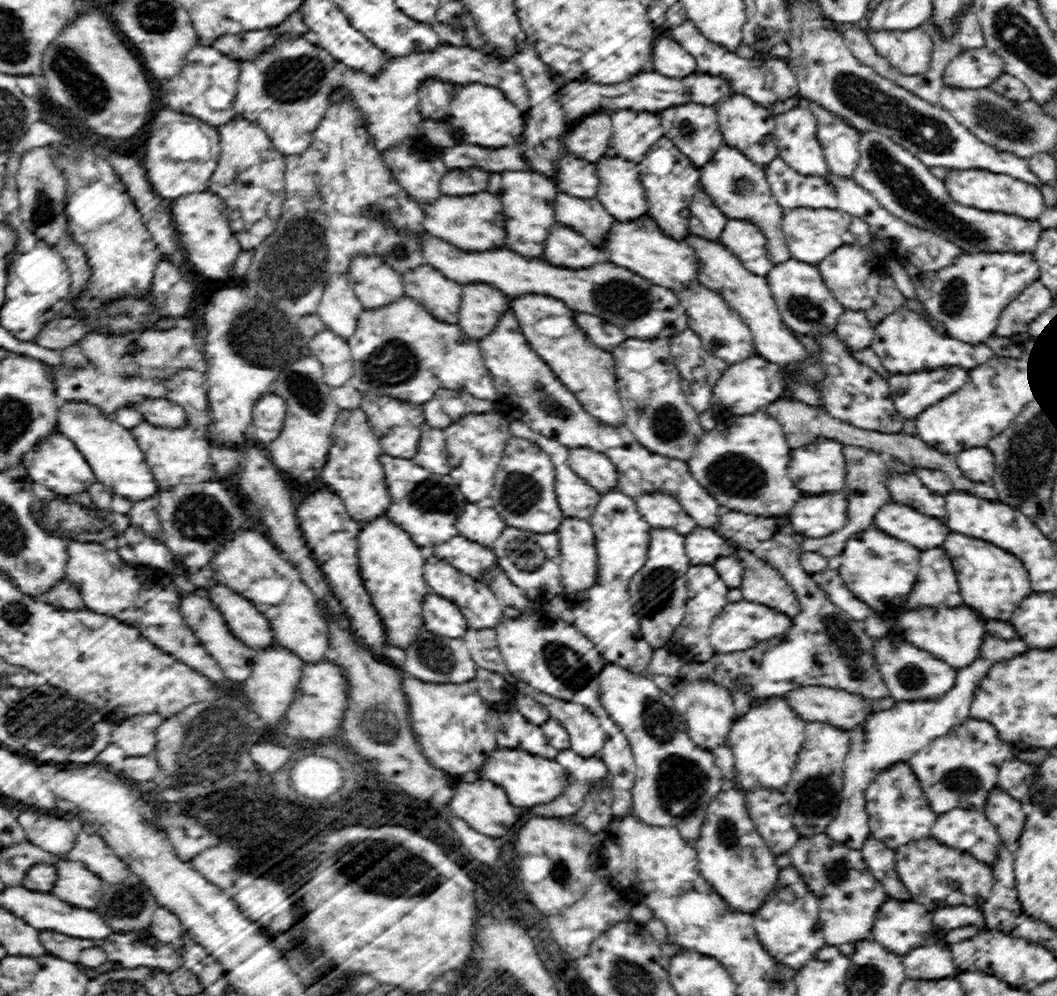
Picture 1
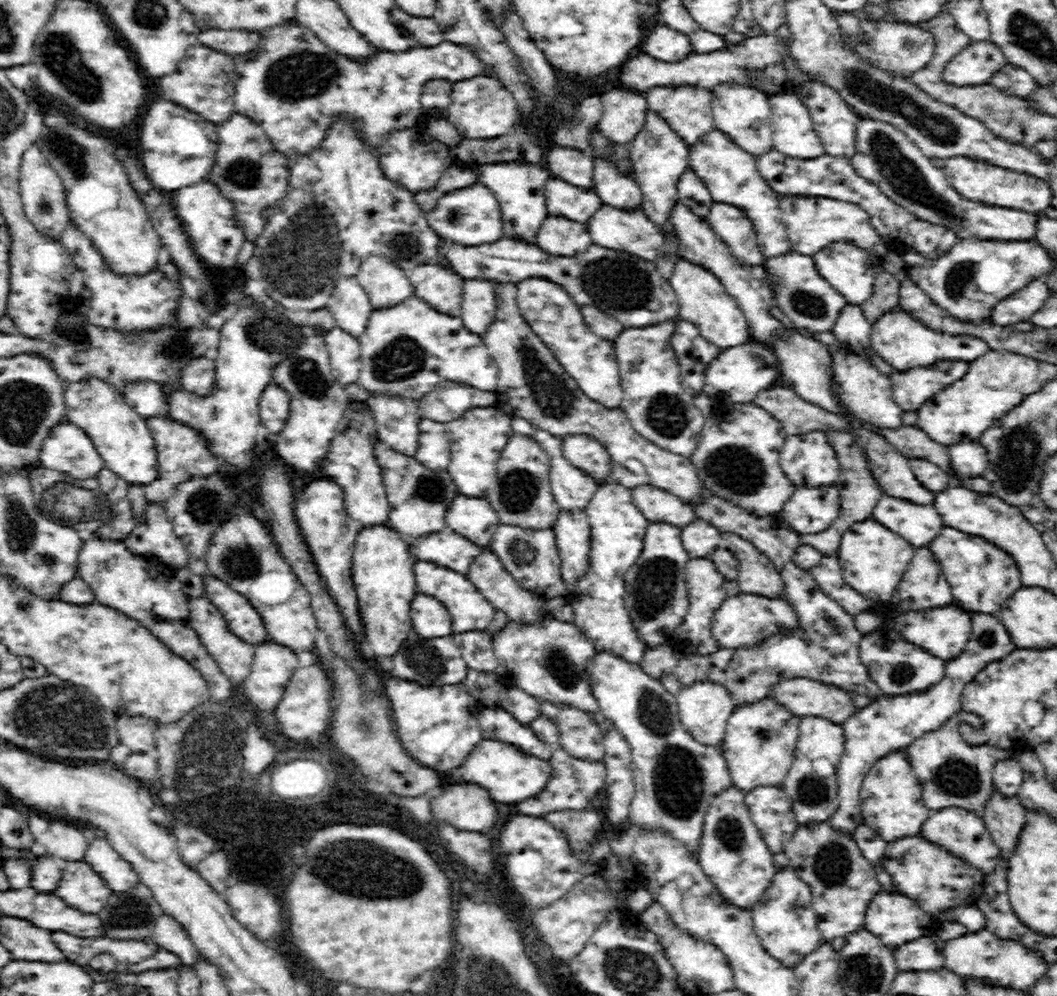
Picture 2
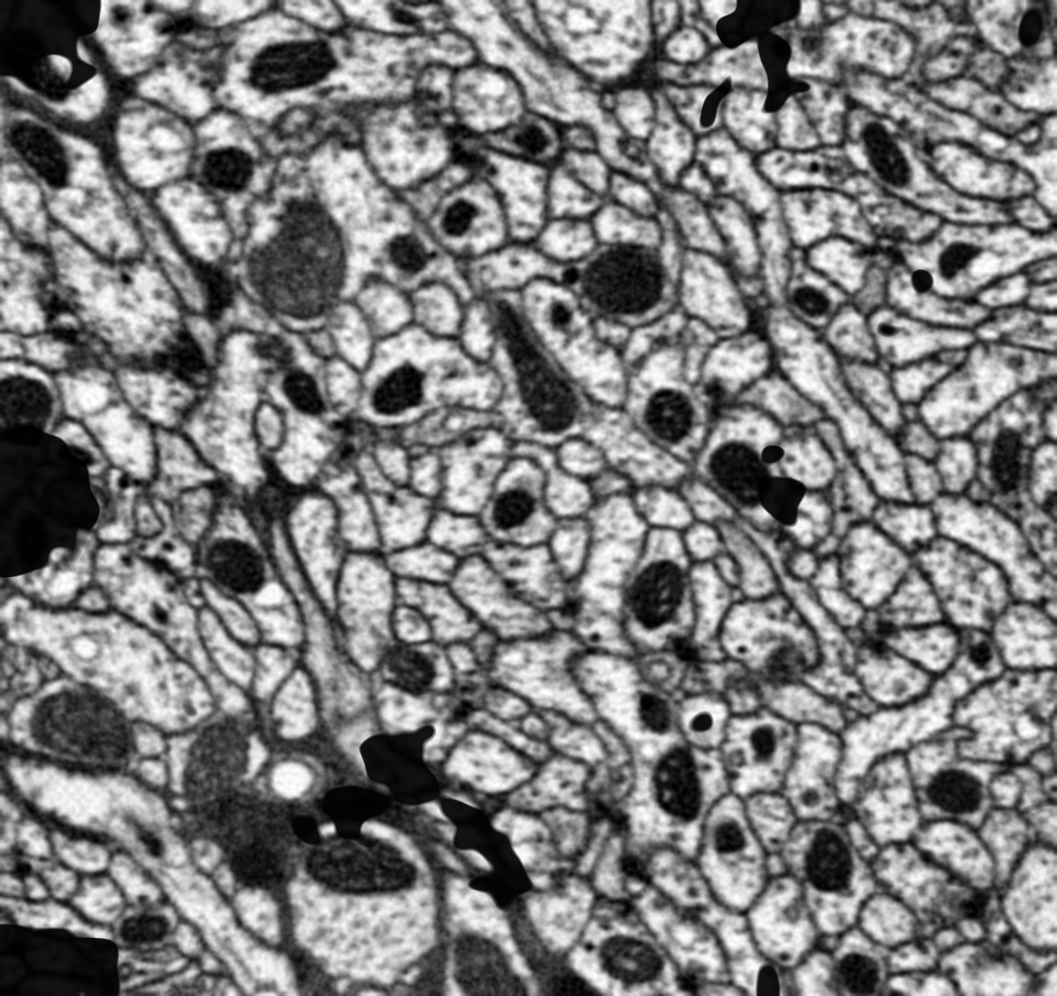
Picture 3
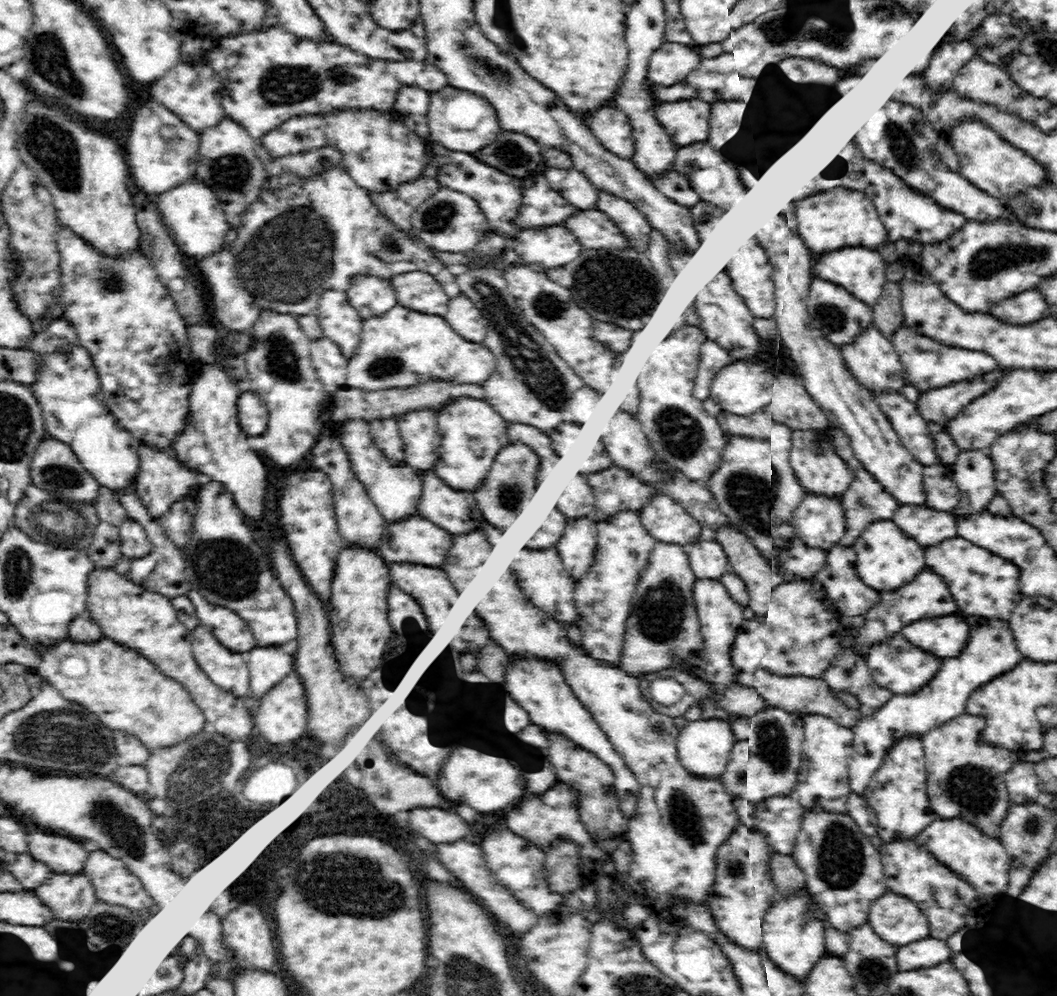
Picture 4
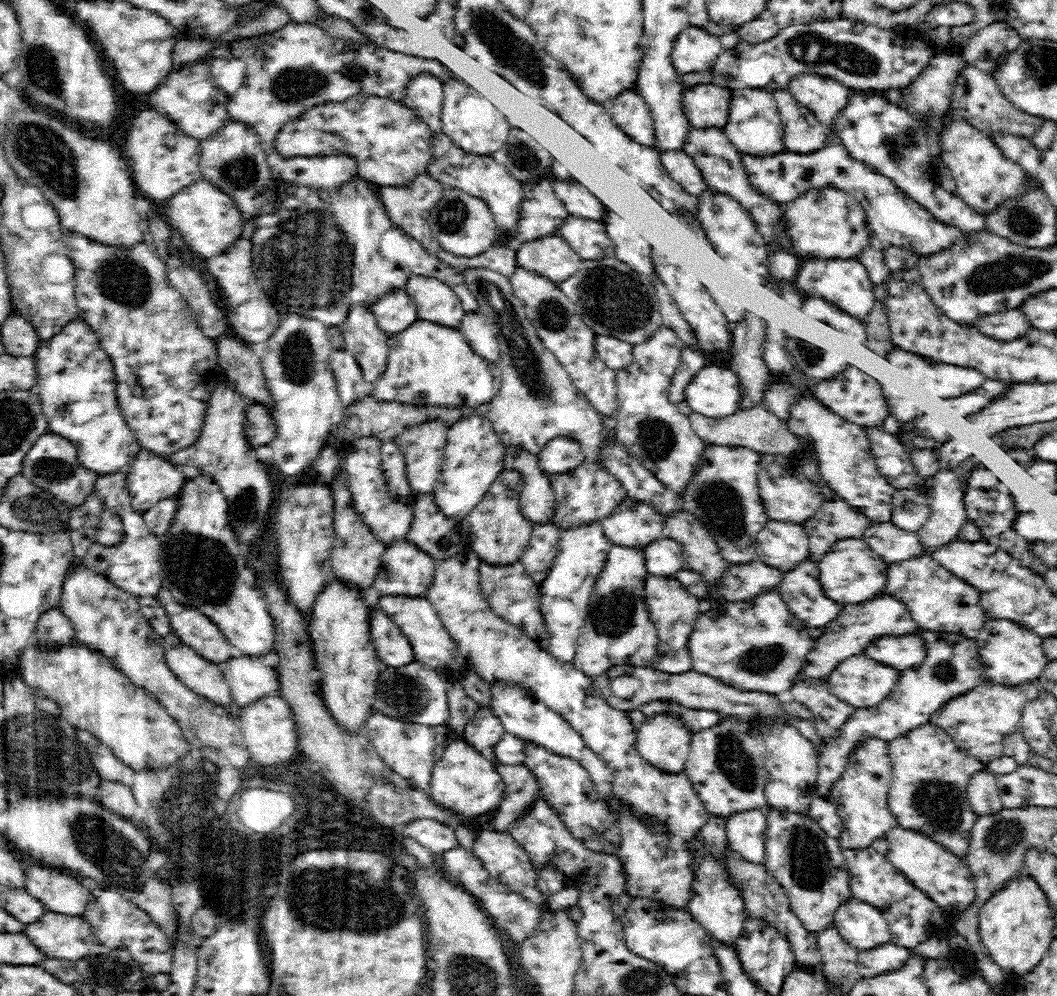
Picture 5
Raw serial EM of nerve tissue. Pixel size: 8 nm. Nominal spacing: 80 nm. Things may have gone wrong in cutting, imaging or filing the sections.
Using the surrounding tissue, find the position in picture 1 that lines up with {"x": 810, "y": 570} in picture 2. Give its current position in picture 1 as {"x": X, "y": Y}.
{"x": 813, "y": 578}

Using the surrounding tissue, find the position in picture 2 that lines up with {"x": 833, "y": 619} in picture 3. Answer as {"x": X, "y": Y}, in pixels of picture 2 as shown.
{"x": 833, "y": 609}

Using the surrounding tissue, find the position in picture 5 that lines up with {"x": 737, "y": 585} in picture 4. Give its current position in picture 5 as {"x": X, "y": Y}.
{"x": 694, "y": 578}

